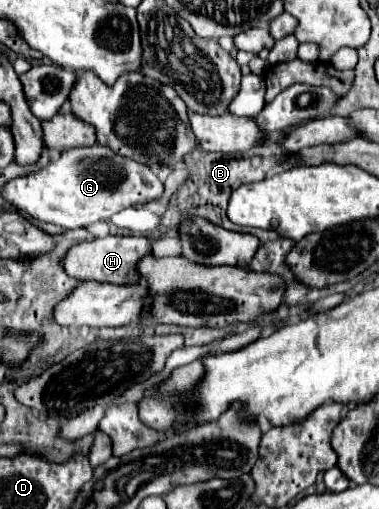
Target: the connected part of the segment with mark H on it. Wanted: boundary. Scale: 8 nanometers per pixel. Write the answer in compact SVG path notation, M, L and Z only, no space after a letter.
M107 235L103 239L83 241L69 249L67 257L63 259L63 267L71 277L75 277L79 281L99 281L99 283L117 283L117 285L137 283L141 279L137 265L145 255L151 255L153 243L155 243L155 239L133 237L133 235L129 235L129 237Z

